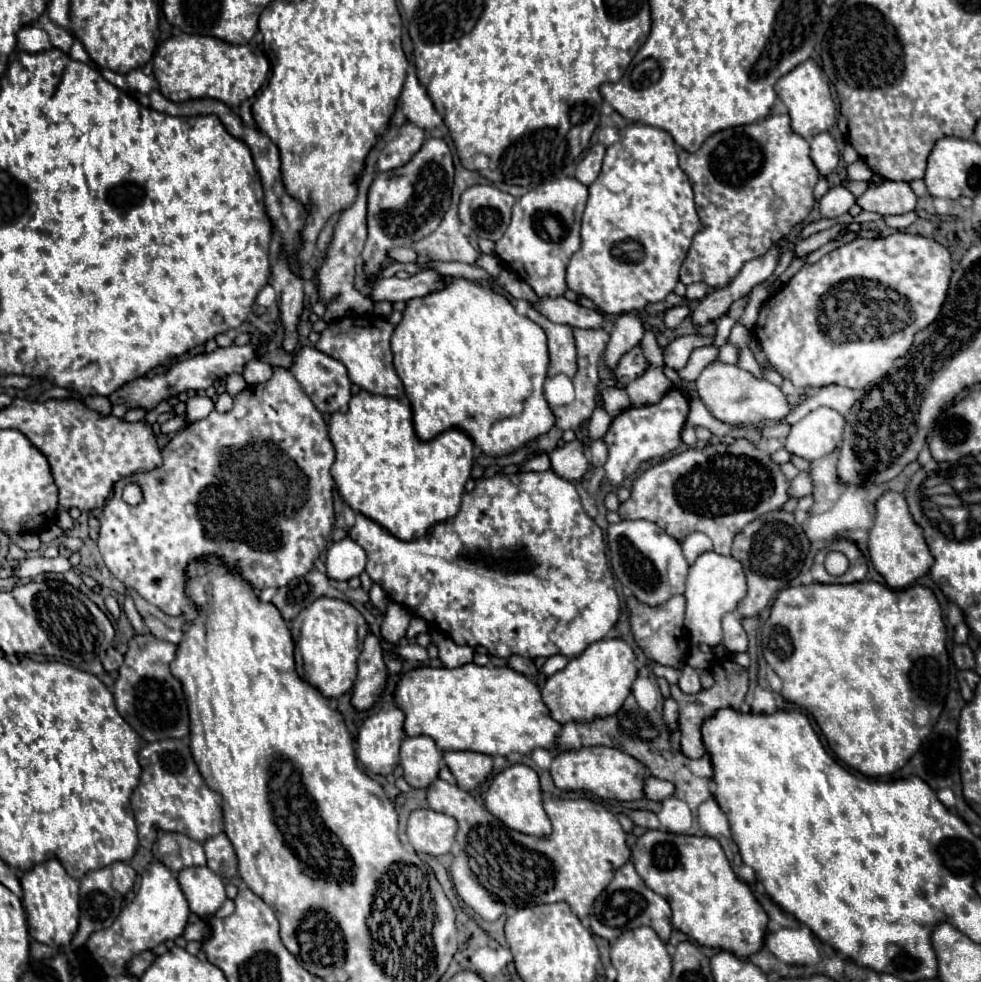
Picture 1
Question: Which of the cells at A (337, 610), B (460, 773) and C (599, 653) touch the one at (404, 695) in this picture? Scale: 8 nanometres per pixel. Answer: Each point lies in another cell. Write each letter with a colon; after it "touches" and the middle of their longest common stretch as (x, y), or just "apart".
A: apart
B: touches (469, 750)
C: touches (548, 708)

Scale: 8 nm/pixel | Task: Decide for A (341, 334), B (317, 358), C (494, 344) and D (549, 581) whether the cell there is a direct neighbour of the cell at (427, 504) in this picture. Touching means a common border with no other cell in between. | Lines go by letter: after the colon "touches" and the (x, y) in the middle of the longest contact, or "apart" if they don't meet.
A: touches (381, 394)
B: touches (342, 411)
C: touches (439, 432)
D: touches (413, 538)

